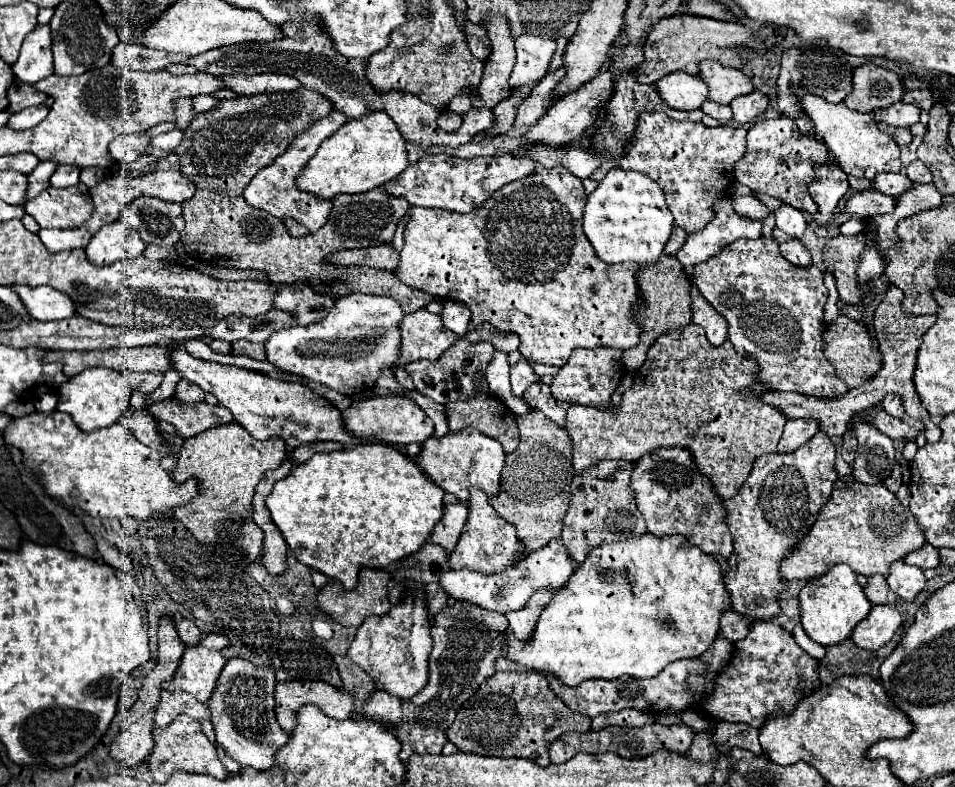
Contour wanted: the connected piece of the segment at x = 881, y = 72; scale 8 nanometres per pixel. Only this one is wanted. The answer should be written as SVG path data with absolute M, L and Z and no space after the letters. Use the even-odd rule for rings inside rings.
M868 62L854 70L852 94L844 98L844 104L858 112L872 112L900 102L904 92L900 74Z

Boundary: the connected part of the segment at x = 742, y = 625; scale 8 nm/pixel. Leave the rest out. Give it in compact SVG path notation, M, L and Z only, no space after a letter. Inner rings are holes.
M724 610L720 616L720 632L722 632L722 636L726 636L732 642L746 638L750 624L752 624L752 620L738 614L736 610Z

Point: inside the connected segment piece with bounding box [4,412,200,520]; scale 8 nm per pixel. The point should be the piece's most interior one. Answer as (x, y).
(107, 472)

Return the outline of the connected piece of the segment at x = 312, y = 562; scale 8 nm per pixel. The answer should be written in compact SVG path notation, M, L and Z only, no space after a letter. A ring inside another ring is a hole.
M360 444L360 446L354 446L354 448L348 448L348 450L336 450L336 452L330 452L330 454L314 454L308 462L304 464L298 464L284 480L278 480L272 488L272 494L266 498L266 506L272 514L272 520L274 524L280 528L288 548L292 550L292 554L296 556L298 562L334 578L334 580L340 580L344 588L354 588L356 582L358 582L358 570L362 566L368 566L368 568L386 568L390 562L396 562L400 558L406 558L414 552L418 552L426 540L430 538L434 526L440 522L442 514L444 514L444 490L438 488L430 478L426 478L426 474L420 470L420 466L416 466L414 460L410 460L408 456L404 456L402 452L398 452L396 448L388 446L388 444Z

